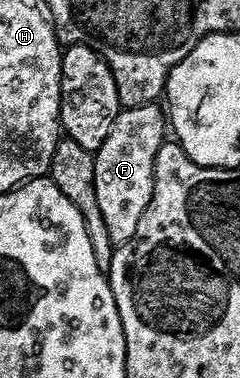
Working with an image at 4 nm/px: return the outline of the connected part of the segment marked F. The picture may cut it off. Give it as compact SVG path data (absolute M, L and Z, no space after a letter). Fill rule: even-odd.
M146 102L140 106L124 106L113 120L105 144L94 151L97 204L101 207L105 228L109 228L109 240L115 246L124 246L131 239L141 212L145 212L153 196L153 160L157 160L157 152L165 141L163 133L168 130L169 122L162 105Z

